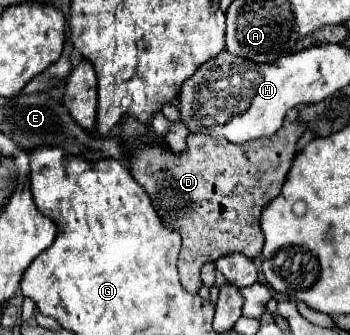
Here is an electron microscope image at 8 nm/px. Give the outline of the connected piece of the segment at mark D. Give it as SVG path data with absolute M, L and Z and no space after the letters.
M289 110L283 126L271 136L271 138L261 138L255 142L247 144L231 144L225 138L215 138L209 134L189 134L187 138L187 152L177 154L169 150L167 146L157 146L157 144L147 144L145 134L147 126L141 124L139 120L125 120L121 126L115 126L111 136L121 136L125 146L131 150L131 174L137 180L137 184L153 198L153 206L159 210L159 216L179 230L183 244L181 244L181 282L185 290L191 290L197 294L201 286L201 276L199 270L205 262L213 262L219 256L225 256L227 252L239 252L245 254L247 258L255 258L263 250L265 236L259 226L261 210L275 200L281 194L285 176L293 164L295 156L295 144L299 136L305 132L305 126L297 122L297 110Z

